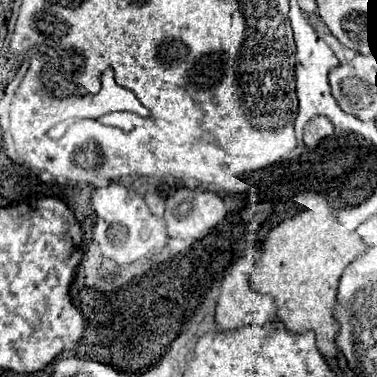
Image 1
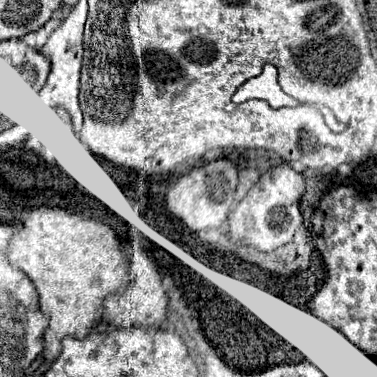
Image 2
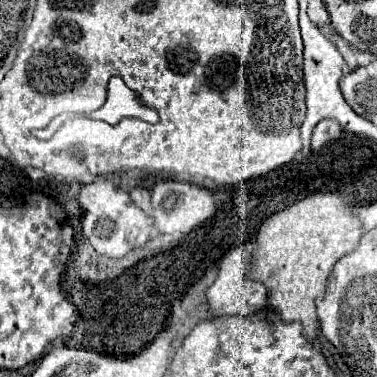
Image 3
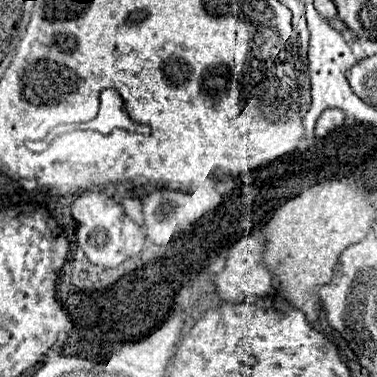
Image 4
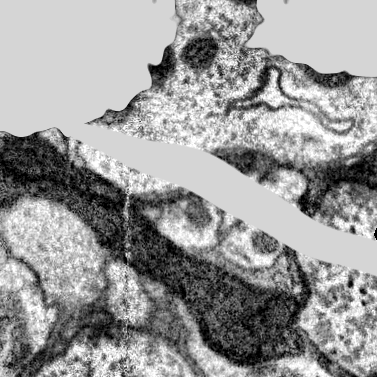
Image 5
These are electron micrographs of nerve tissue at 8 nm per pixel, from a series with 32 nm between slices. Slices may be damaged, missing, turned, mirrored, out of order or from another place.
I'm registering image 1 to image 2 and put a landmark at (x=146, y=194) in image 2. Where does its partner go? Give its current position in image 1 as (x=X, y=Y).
(x=246, y=205)

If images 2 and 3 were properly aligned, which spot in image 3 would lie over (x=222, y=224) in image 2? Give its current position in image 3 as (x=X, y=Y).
(x=159, y=230)

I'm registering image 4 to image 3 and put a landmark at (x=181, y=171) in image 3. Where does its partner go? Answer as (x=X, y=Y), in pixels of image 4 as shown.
(x=175, y=181)

